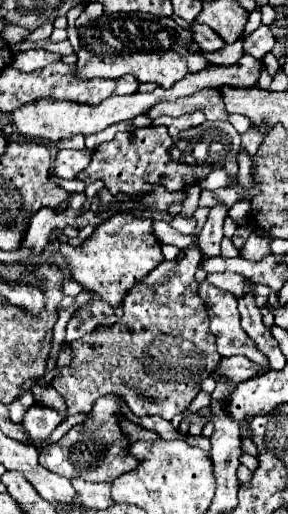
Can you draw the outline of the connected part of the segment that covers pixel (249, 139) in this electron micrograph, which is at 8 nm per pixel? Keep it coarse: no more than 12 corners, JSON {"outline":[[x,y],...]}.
{"outline":[[249,128],[241,134],[241,148],[255,154],[269,128]]}

